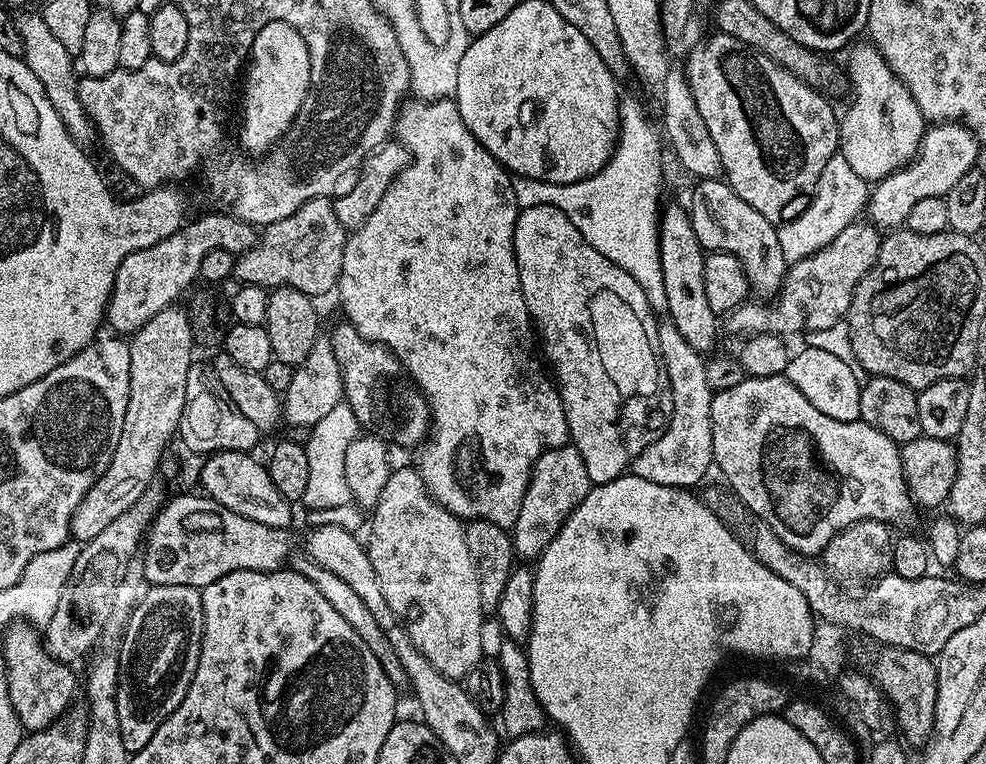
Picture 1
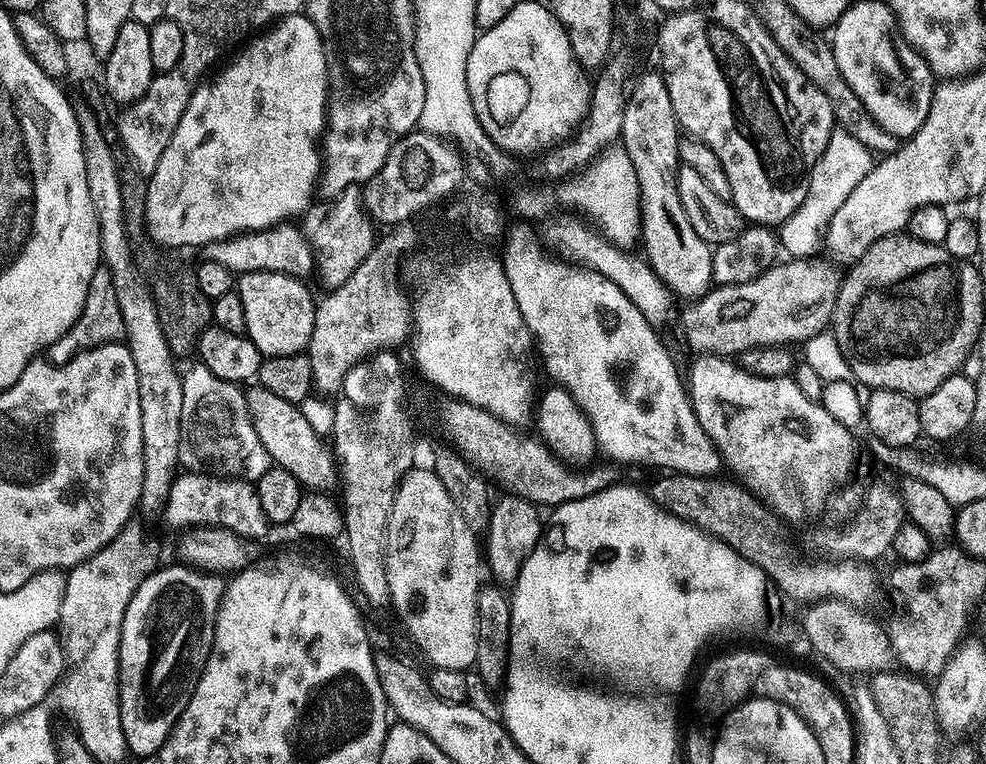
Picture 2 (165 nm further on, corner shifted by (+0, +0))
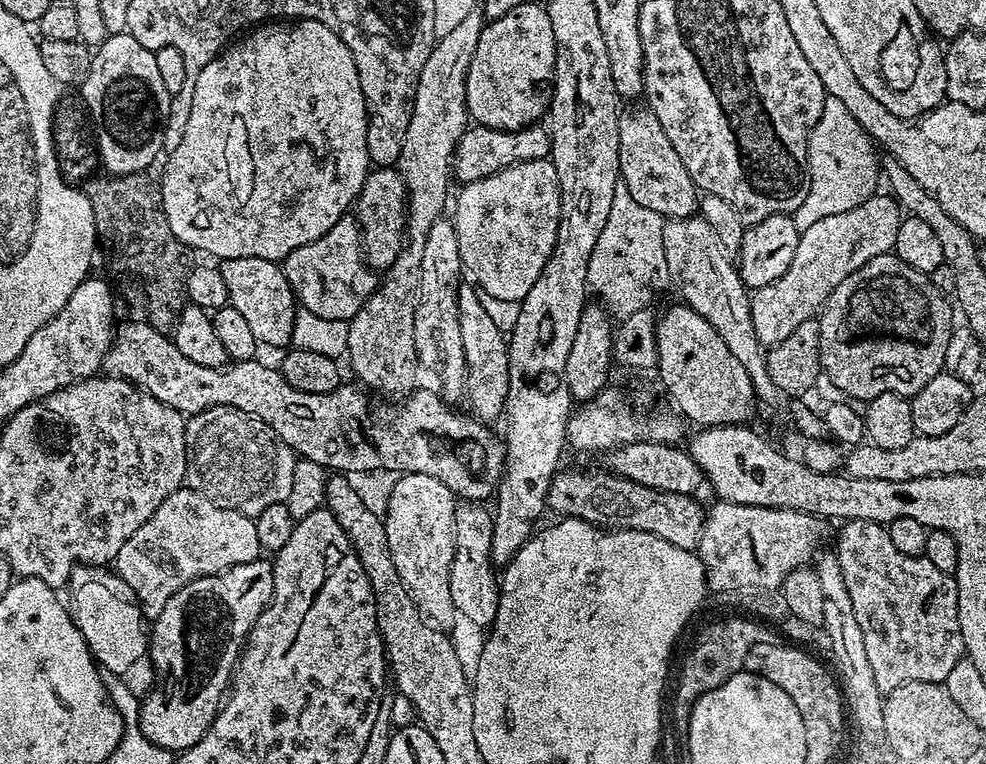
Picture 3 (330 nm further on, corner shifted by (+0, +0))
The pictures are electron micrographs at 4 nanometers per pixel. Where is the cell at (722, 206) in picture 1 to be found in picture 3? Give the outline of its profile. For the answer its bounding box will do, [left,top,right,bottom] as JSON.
[618,106,698,220]

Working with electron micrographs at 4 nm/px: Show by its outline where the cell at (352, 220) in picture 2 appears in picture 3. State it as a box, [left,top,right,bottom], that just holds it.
[354,166,406,270]

